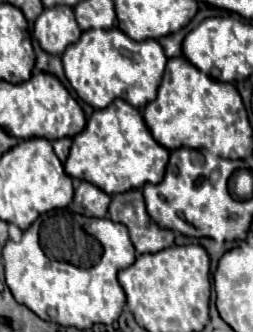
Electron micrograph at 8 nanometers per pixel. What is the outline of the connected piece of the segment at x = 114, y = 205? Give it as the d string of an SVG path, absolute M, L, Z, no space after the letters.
M142 190L114 194L108 210L110 220L128 228L136 252L158 252L174 246L174 230L160 228L146 212Z

